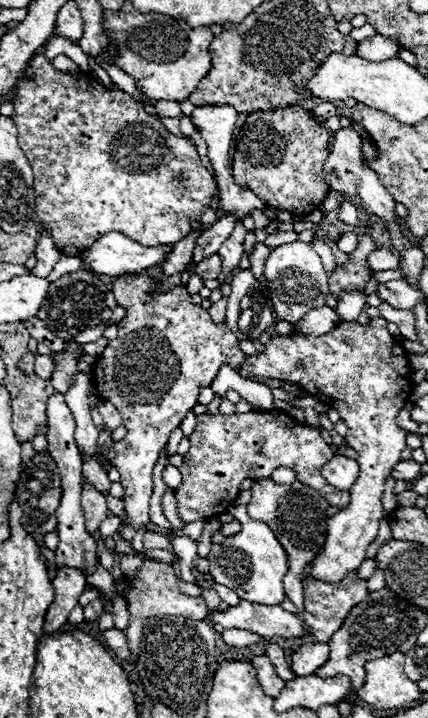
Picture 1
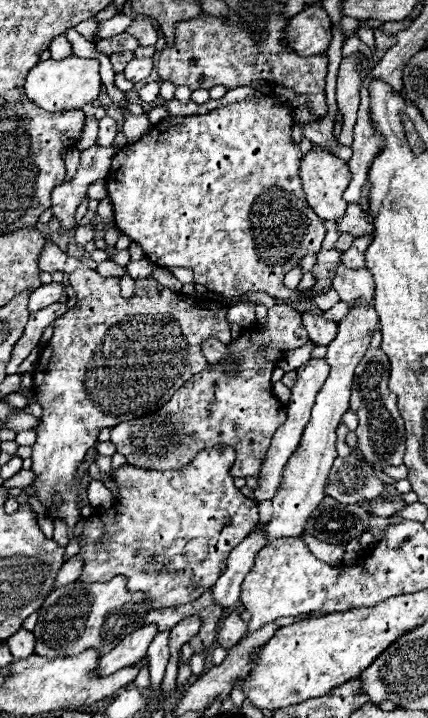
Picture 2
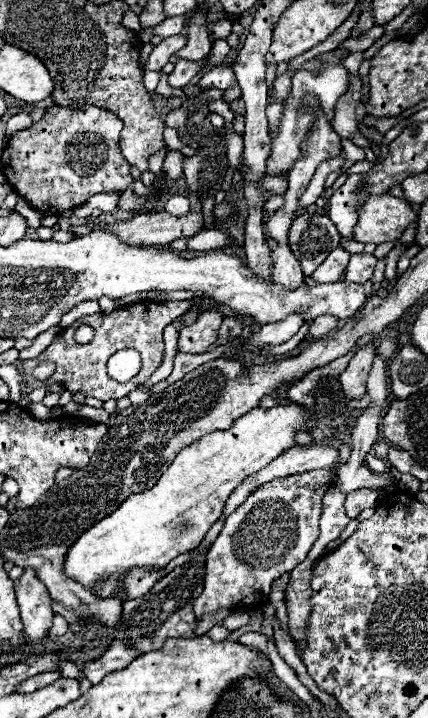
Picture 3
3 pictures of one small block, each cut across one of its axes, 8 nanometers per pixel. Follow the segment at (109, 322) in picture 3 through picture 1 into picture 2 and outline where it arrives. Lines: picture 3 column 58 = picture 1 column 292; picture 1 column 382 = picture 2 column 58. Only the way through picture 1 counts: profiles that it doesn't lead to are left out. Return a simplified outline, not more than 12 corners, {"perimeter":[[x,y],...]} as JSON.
{"perimeter":[[46,240],[80,298],[34,390],[36,498],[80,518],[102,428],[160,410],[232,342],[226,306],[136,280],[130,300]]}

